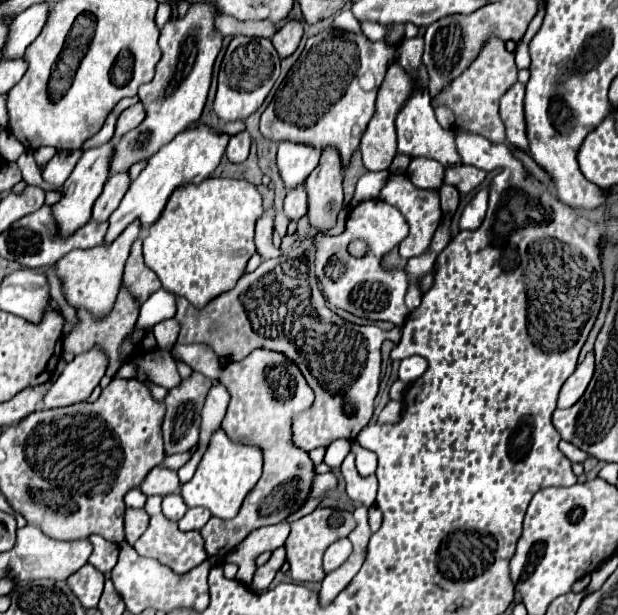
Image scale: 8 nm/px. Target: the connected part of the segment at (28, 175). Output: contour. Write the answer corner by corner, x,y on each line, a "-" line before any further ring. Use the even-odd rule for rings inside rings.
27,150
24,152
16,161
18,168
22,173
23,180
28,185
34,185
41,187
45,192
55,190
59,193
62,192
62,187
56,187
54,185
48,184
41,177
41,172
38,168
37,163
33,157
33,152

